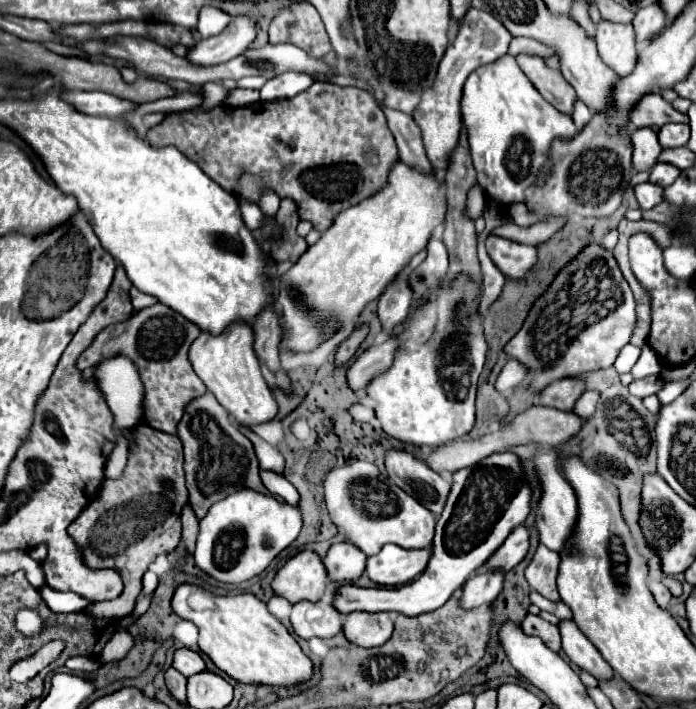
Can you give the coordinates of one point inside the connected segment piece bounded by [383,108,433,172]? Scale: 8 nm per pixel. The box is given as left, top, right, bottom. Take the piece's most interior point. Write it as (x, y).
(407, 135)

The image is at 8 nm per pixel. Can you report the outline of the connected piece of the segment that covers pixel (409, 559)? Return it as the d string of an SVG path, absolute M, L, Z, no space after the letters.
M385 544L379 554L367 558L365 574L379 586L401 586L425 570L429 556L427 550L405 550Z

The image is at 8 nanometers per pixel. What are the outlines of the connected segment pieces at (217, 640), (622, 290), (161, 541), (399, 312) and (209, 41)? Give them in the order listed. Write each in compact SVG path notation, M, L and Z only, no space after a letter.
M195 584L175 588L171 608L177 616L191 620L199 628L199 648L225 674L243 684L291 686L311 678L311 660L303 654L289 630L267 610L267 604L251 592L233 596L215 596L211 590Z
M587 244L573 260L569 260L547 286L547 290L533 302L521 330L503 348L509 358L519 360L531 374L531 390L535 398L555 380L593 372L613 366L619 350L629 342L635 324L635 300L627 280L611 250L599 244Z
M137 428L135 446L129 452L129 462L125 466L125 474L119 480L103 480L97 500L89 506L89 514L79 514L79 518L69 526L69 536L81 550L85 564L91 570L111 568L119 572L123 578L123 592L119 598L109 602L95 602L85 608L85 612L93 618L113 618L121 620L131 614L135 600L141 592L141 578L147 572L147 566L159 556L173 550L181 540L181 508L187 504L187 488L185 488L185 472L183 472L183 448L177 436L159 432L155 428Z
M401 274L395 276L395 280L379 296L379 310L377 310L379 320L389 336L401 330L401 324L409 314L411 302L413 302L413 292L411 292L409 280Z
M231 18L231 24L217 36L201 38L187 50L187 60L197 66L215 66L239 56L255 38L253 18Z

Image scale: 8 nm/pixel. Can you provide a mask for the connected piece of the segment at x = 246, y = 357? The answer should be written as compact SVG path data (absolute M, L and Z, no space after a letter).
M237 320L229 324L221 334L213 336L205 330L195 338L189 350L189 360L197 376L205 382L207 390L217 398L217 402L233 416L237 424L255 426L275 418L277 402L261 376L259 360L253 350L253 330L247 322Z

